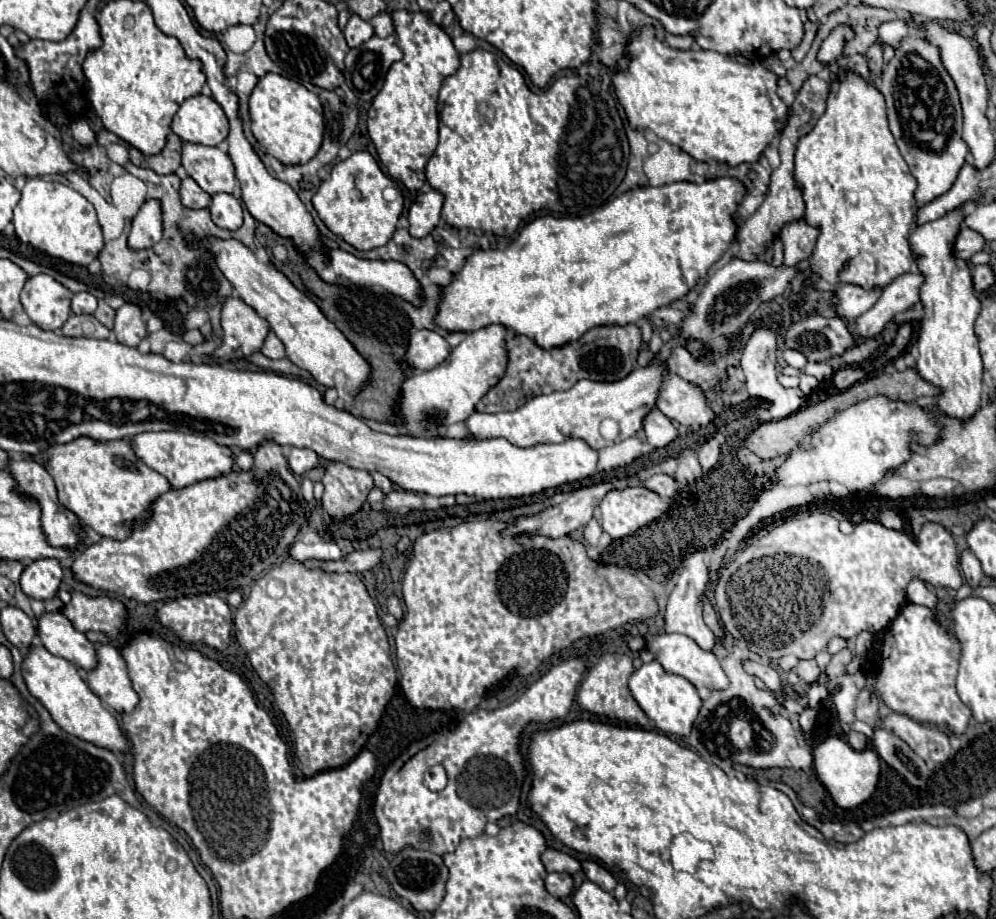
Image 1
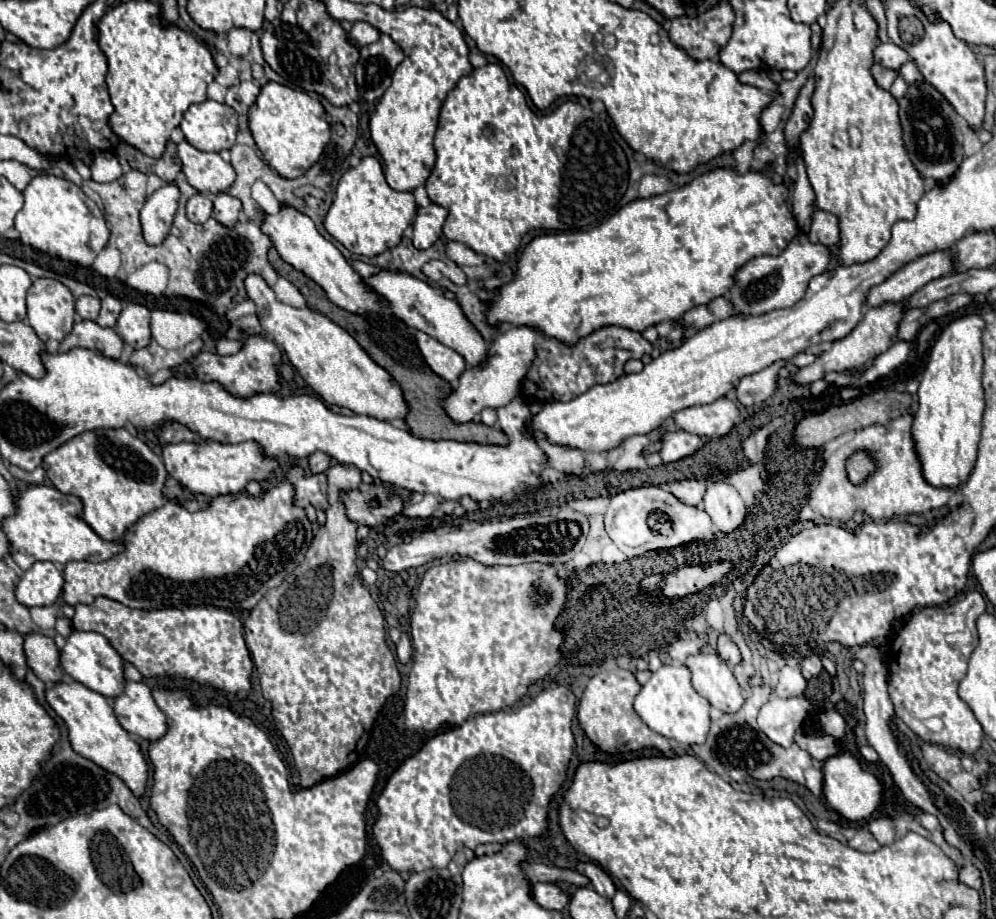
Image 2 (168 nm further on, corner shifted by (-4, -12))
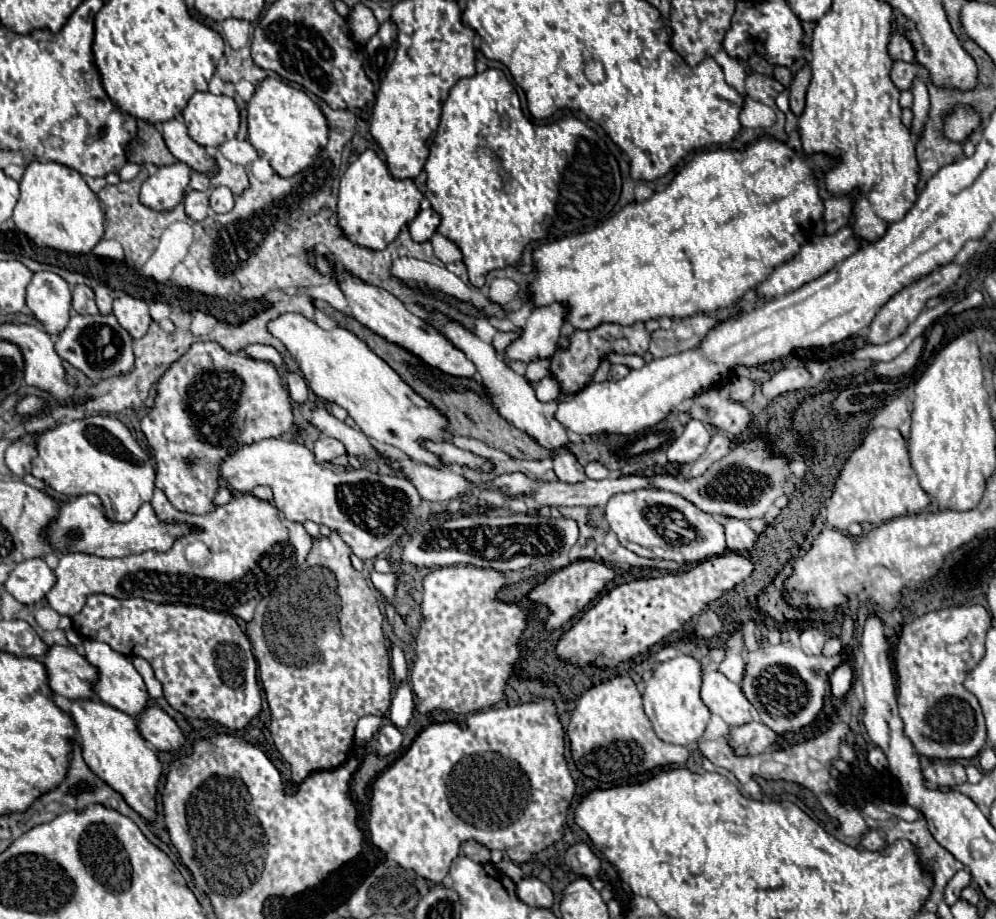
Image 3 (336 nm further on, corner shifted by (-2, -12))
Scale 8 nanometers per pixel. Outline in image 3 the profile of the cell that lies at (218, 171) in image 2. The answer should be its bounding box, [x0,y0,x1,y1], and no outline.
[159,118,219,176]

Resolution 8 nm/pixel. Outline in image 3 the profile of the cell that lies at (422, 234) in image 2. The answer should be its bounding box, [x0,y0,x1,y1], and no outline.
[409,208,441,242]

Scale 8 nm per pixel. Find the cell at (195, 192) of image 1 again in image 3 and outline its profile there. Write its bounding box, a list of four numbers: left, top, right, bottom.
[185,192,209,220]

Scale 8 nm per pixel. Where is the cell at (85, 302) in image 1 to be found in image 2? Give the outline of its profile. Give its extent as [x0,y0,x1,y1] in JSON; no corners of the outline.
[75,296,99,320]

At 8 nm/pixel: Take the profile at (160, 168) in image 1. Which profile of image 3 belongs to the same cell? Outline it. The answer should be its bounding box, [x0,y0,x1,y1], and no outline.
[127,124,177,168]

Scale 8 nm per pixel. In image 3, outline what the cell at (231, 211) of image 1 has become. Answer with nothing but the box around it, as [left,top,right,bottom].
[209,186,235,214]

